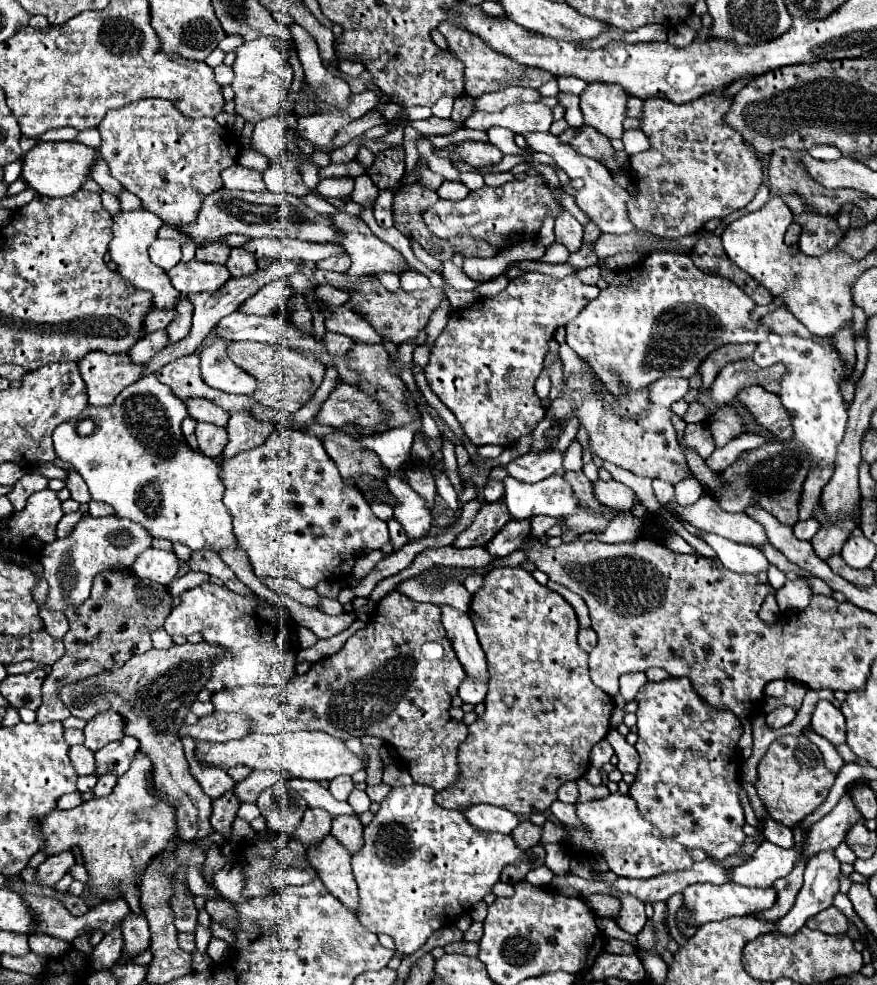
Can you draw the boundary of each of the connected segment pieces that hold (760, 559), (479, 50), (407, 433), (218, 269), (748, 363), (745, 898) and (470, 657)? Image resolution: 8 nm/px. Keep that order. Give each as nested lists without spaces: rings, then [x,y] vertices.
[[[698,530],[702,540],[718,554],[718,560],[732,572],[738,574],[760,574],[768,570],[768,560],[766,556],[754,548],[754,546],[746,546],[746,544],[736,544],[728,538],[722,536],[714,536],[712,532],[704,532]]]
[[[446,20],[438,26],[438,30],[444,34],[444,38],[448,40],[448,46],[452,52],[456,52],[456,58],[460,58],[466,66],[464,70],[464,90],[468,96],[478,98],[486,92],[498,92],[504,90],[508,86],[530,86],[530,88],[540,88],[544,82],[552,80],[552,74],[540,68],[528,68],[528,66],[520,66],[516,62],[512,62],[510,58],[506,58],[504,54],[498,54],[496,50],[492,50],[490,46],[486,46],[478,36],[458,28],[456,20]]]
[[[421,419],[414,420],[402,428],[386,430],[382,434],[370,434],[370,436],[358,436],[356,440],[368,448],[374,450],[380,458],[380,462],[386,464],[392,472],[404,468],[410,462],[410,446],[414,440],[414,434],[422,426]]]
[[[198,260],[178,262],[172,270],[168,270],[168,276],[172,280],[172,286],[182,294],[216,292],[232,278],[226,266],[204,264]]]
[[[738,360],[738,362],[726,364],[714,378],[712,386],[708,388],[710,402],[716,408],[722,408],[734,400],[738,390],[744,390],[748,386],[762,386],[770,392],[778,392],[782,372],[784,372],[784,366],[780,364],[764,370],[758,364],[754,364],[754,360]]]
[[[690,884],[688,888],[684,888],[682,892],[684,896],[684,904],[682,908],[686,908],[686,920],[692,926],[700,926],[712,920],[724,920],[730,916],[746,916],[758,910],[766,910],[776,902],[776,892],[774,888],[746,888],[740,884]]]
[[[440,606],[440,610],[442,610],[442,622],[446,628],[446,634],[452,640],[456,656],[460,656],[460,662],[462,662],[466,674],[470,674],[478,680],[486,680],[488,678],[486,658],[480,648],[480,642],[478,642],[470,616],[452,606]]]

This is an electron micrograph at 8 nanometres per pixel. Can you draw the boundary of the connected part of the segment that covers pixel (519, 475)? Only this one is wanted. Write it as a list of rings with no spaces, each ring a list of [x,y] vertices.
[[[546,450],[546,452],[528,452],[510,464],[502,466],[510,476],[520,482],[540,482],[552,476],[556,470],[562,468],[562,452]]]

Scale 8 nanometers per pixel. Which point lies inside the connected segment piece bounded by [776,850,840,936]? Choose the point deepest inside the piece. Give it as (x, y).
(821, 877)

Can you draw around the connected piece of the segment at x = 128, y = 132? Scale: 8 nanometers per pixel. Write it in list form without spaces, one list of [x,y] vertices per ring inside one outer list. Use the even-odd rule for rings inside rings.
[[[162,98],[116,108],[104,116],[98,130],[102,134],[100,154],[110,174],[170,226],[196,222],[204,196],[222,188],[220,172],[234,166],[240,156],[240,142],[232,128],[220,126],[214,118],[190,120],[176,104]]]

